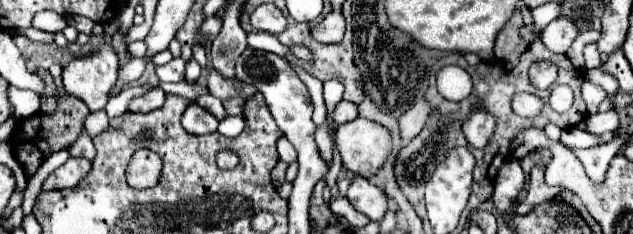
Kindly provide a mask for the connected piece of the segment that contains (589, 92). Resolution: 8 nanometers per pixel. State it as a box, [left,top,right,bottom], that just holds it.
[581,80,607,114]

